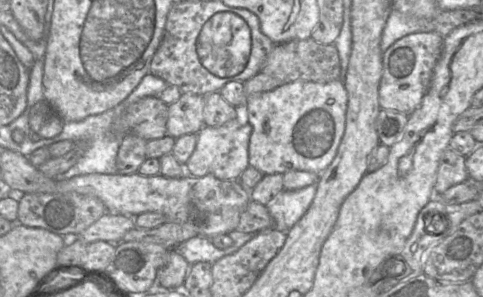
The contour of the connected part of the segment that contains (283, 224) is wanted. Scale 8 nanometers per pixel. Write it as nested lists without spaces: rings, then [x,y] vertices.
[[[316,182],[300,190],[278,193],[265,205],[273,219],[272,228],[287,232],[293,227],[309,209],[317,188]]]

